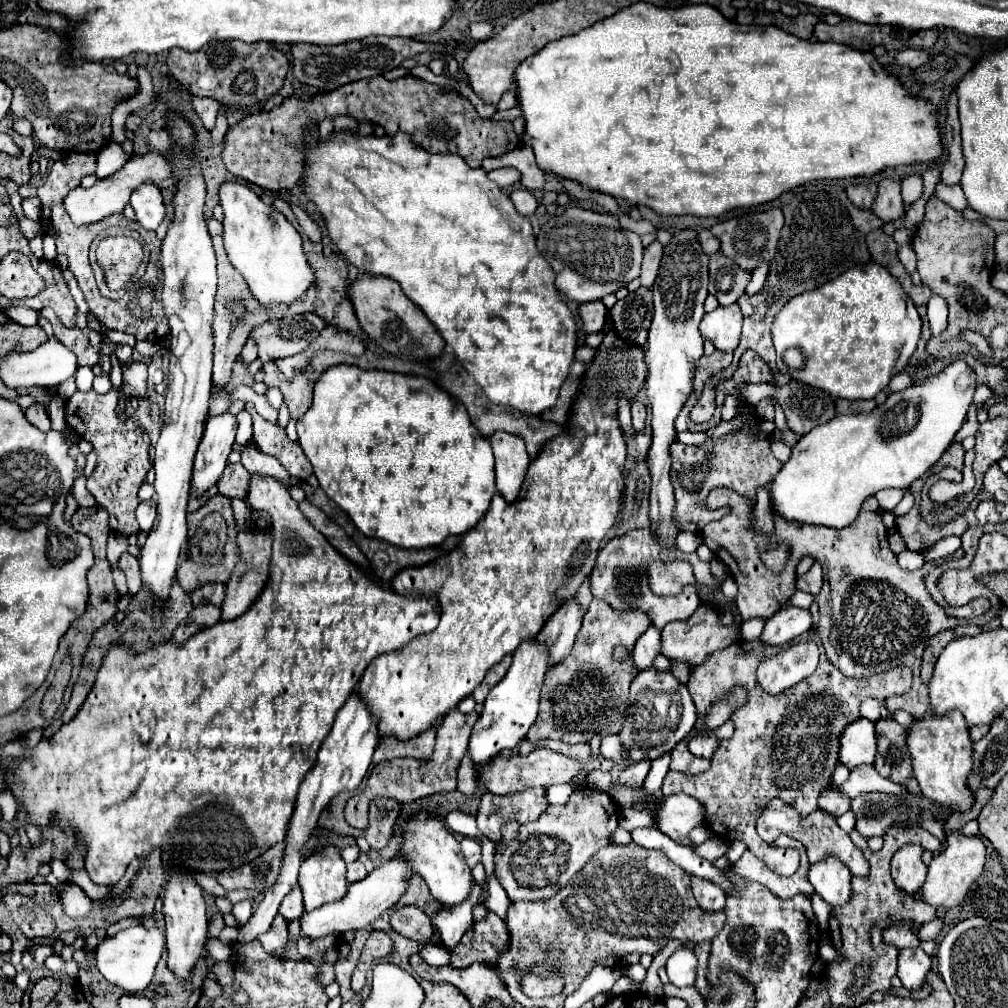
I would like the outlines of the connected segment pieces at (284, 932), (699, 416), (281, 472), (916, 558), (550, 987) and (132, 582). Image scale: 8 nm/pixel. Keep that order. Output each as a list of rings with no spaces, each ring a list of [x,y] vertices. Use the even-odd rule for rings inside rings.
[[[278,914],[272,922],[272,928],[266,934],[262,934],[258,940],[266,952],[274,952],[274,950],[284,948],[288,942],[288,920],[284,920],[284,916]]]
[[[714,380],[714,382],[708,382],[706,388],[704,388],[704,392],[702,392],[702,398],[700,398],[700,400],[696,402],[696,406],[692,408],[690,418],[692,418],[694,422],[708,422],[708,420],[712,418],[712,414],[714,414],[714,410],[716,410],[716,402],[714,402],[716,390],[714,390],[714,386],[716,386],[716,380]]]
[[[250,440],[248,446],[242,450],[242,466],[250,472],[250,474],[262,474],[262,476],[272,476],[280,482],[286,484],[286,488],[290,488],[290,476],[288,472],[284,470],[284,466],[268,456],[268,454],[262,454],[258,448],[254,448],[254,442]]]
[[[904,550],[898,554],[898,564],[902,570],[920,570],[924,566],[924,556],[920,552]]]
[[[526,974],[522,976],[522,990],[526,996],[530,998],[542,998],[542,996],[554,996],[556,992],[560,992],[564,986],[562,976],[548,976],[548,978],[540,978],[540,976],[532,976]]]
[[[126,552],[126,554],[122,554],[122,558],[120,558],[120,568],[124,570],[124,574],[126,574],[126,578],[128,578],[128,590],[130,590],[130,594],[138,592],[140,586],[142,586],[138,560]]]

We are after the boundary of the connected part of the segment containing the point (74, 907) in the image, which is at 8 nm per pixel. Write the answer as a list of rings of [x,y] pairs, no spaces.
[[[52,873],[45,878],[48,884],[56,888],[56,892],[60,896],[62,910],[64,910],[66,916],[70,916],[70,918],[84,918],[84,916],[90,914],[92,898],[88,898],[86,892],[80,886],[72,884],[72,882],[60,884]]]

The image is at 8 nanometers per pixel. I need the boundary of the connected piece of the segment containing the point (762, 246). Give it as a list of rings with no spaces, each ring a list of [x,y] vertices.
[[[772,208],[768,212],[756,212],[746,218],[732,218],[732,220],[718,222],[710,228],[710,232],[720,240],[720,250],[724,252],[724,256],[728,256],[730,260],[736,260],[736,264],[740,264],[740,268],[754,272],[760,262],[770,264],[772,258],[776,256],[782,226],[784,226],[782,210]]]

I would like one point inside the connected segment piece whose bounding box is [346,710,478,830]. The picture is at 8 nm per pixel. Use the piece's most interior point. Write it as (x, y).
(405, 779)

